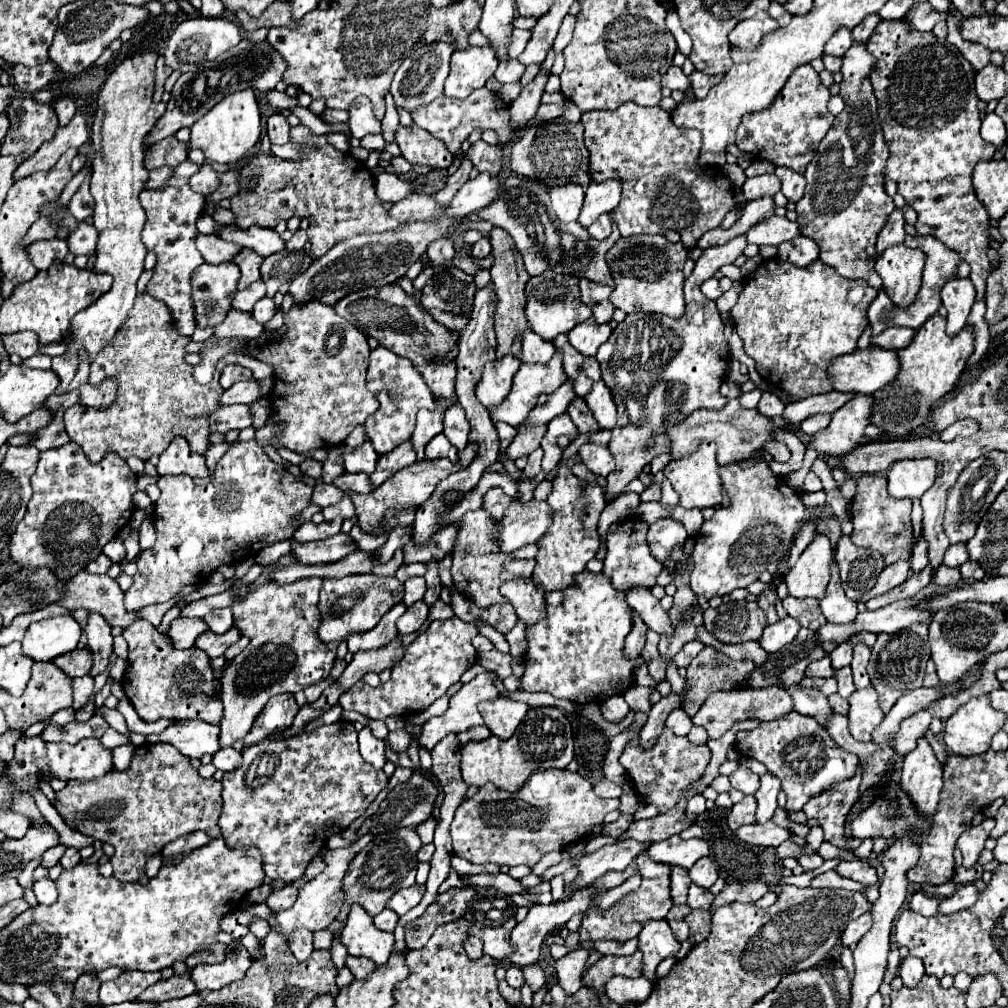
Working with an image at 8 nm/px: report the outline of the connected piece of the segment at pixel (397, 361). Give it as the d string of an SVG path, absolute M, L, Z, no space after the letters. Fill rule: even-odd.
M377 345L371 351L369 359L369 371L367 371L367 389L377 397L379 409L365 421L365 431L369 435L369 441L373 443L375 451L379 455L385 455L393 451L401 441L407 441L415 429L415 415L419 409L433 409L435 397L431 389L425 385L423 377L413 369L411 361L405 357L395 355L393 351L385 349L383 345Z

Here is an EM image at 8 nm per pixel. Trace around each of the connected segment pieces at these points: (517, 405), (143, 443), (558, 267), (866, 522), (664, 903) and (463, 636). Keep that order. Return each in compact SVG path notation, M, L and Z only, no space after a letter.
M555 353L547 365L527 365L523 363L521 369L513 377L511 393L499 403L489 409L491 421L505 421L509 425L519 425L535 407L537 397L541 393L553 393L567 381L563 371L561 353Z
M149 295L135 299L135 305L129 311L127 321L117 331L117 337L107 343L91 363L89 383L101 385L107 377L115 379L117 399L105 409L73 405L65 411L67 435L83 447L83 453L91 461L101 461L105 453L117 453L123 459L135 455L147 461L149 457L163 453L177 435L185 437L193 451L205 455L211 447L207 415L219 409L217 397L223 393L219 385L221 369L233 363L251 370L256 380L273 375L267 365L241 353L229 353L217 363L211 383L199 385L193 379L193 367L183 361L185 345L189 341L189 337L177 335L165 305Z
M515 175L503 183L499 199L479 211L479 217L483 221L493 223L495 227L505 229L513 237L513 241L523 257L523 265L531 277L551 269L551 271L563 273L563 275L585 277L585 279L597 281L601 285L605 285L605 283L613 285L613 279L611 279L611 273L609 273L609 267L605 261L605 253L619 239L619 229L613 227L613 233L605 241L595 241L593 237L589 237L589 233L585 229L581 229L581 225L577 225L577 221L563 223L563 221L555 219L553 213L545 207L545 201L549 201L545 185L541 185L535 179Z
M861 475L857 477L857 495L851 501L853 513L853 537L857 547L877 549L885 557L885 565L899 559L909 559L913 549L913 527L911 527L911 501L895 499L887 493L887 479L883 475Z
M641 853L623 873L617 873L617 871L605 873L597 881L627 881L635 873L641 875L641 887L637 891L633 891L631 895L625 895L621 901L617 901L617 905L613 905L607 911L599 911L593 905L589 905L589 911L585 913L581 929L579 929L581 943L585 943L585 941L599 941L599 939L627 941L627 939L633 939L633 937L637 937L641 933L645 921L649 921L649 919L665 919L667 917L669 909L673 907L671 889L669 889L671 865L657 863L657 861L649 859L647 853Z
M457 617L447 621L433 621L425 633L421 633L411 645L407 645L403 659L391 669L391 679L379 683L377 687L357 681L349 691L339 699L339 705L349 711L359 711L371 719L387 717L409 717L427 709L435 699L447 693L447 689L461 679L461 675L477 663L477 651L471 645L471 639L477 635L473 623L465 623Z

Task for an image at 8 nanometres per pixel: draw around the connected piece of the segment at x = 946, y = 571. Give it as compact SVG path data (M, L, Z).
M943 565L943 567L935 573L933 583L935 583L935 585L955 585L959 579L961 579L959 569L953 569L953 567Z

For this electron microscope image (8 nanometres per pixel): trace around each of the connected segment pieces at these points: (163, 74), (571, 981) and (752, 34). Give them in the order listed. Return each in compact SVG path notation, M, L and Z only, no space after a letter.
M159 57L159 61L157 61L157 77L155 77L155 95L153 95L153 101L155 103L161 101L165 79L167 79L167 65L165 65L165 59Z
M577 949L573 953L567 953L563 959L555 961L555 971L559 977L559 985L565 991L565 995L573 995L581 989L581 971L589 959L587 949Z
M759 11L755 17L741 21L729 33L729 41L731 41L731 45L735 45L739 49L753 51L761 43L761 39L765 35L773 33L775 29L779 29L779 23L775 19L771 19L767 11Z

